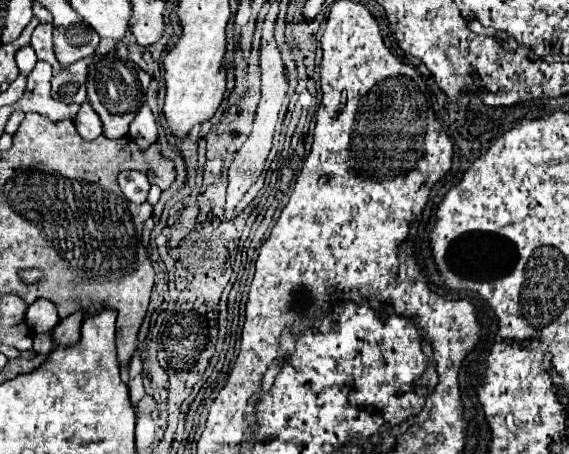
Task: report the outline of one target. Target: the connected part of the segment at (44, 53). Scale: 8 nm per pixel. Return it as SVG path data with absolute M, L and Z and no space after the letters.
M39 24L31 36L31 46L35 48L39 60L45 60L53 66L53 70L61 70L61 64L55 58L53 50L53 26L51 24Z

